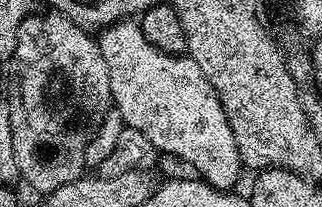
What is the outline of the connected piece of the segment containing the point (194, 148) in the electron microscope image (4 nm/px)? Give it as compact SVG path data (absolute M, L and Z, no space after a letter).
M127 19L108 25L97 34L96 40L108 67L110 95L113 108L122 116L123 126L135 129L154 144L159 154L171 153L188 159L196 167L199 178L214 189L230 191L235 188L238 176L244 173L240 151L236 147L236 135L228 123L228 115L212 87L212 83L200 71L200 67L191 57L183 55L173 57L148 43L144 31L137 20Z

